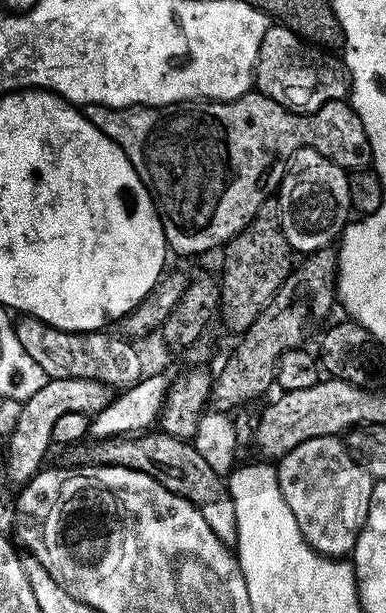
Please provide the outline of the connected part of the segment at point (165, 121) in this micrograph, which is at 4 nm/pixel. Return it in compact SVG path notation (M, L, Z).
M251 89L246 94L235 99L187 101L185 103L172 103L168 107L148 107L145 105L137 107L97 107L95 103L87 103L84 107L84 113L88 117L88 121L92 121L92 125L96 125L96 129L100 129L112 141L116 141L116 145L120 145L120 149L124 149L128 161L132 161L132 169L136 169L140 181L148 189L148 193L152 197L154 208L160 217L160 225L164 229L167 248L171 252L179 251L182 255L198 255L201 251L212 250L213 247L215 249L221 248L229 243L232 237L240 234L252 220L257 219L258 210L262 208L262 204L267 202L277 192L278 185L282 181L282 174L286 171L286 164L289 163L294 153L302 147L315 147L320 154L328 157L337 167L354 169L359 166L358 143L360 147L360 124L353 107L346 101L325 103L319 111L295 113L289 111L286 107L280 106L279 103L272 101L257 90Z

